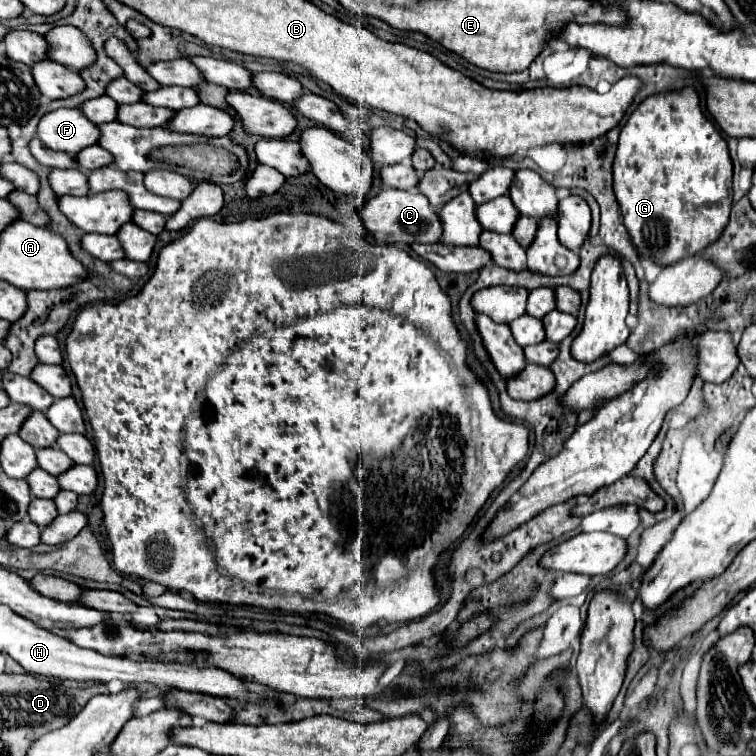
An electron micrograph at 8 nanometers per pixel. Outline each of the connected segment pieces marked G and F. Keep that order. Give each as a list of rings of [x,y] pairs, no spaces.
[[[694,87],[646,97],[628,117],[614,157],[614,193],[632,245],[648,259],[670,265],[716,241],[732,205],[728,143],[706,119]]]
[[[56,109],[46,113],[38,123],[38,139],[50,149],[70,155],[98,143],[98,137],[98,127],[80,109]]]

